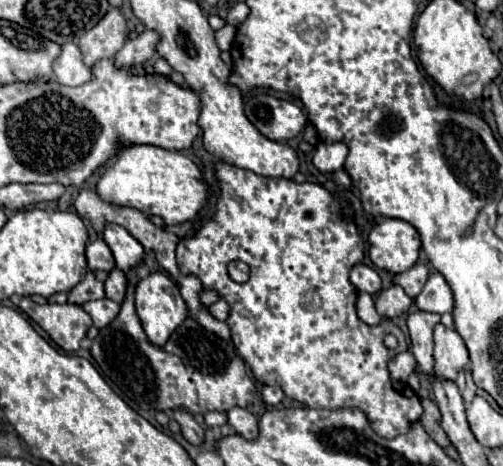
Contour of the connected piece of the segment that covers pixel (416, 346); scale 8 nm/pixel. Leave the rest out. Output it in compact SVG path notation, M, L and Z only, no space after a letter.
M413 312L407 318L407 328L411 336L411 352L419 364L423 376L431 378L435 374L435 358L433 358L433 326L441 320L439 314L431 312Z

